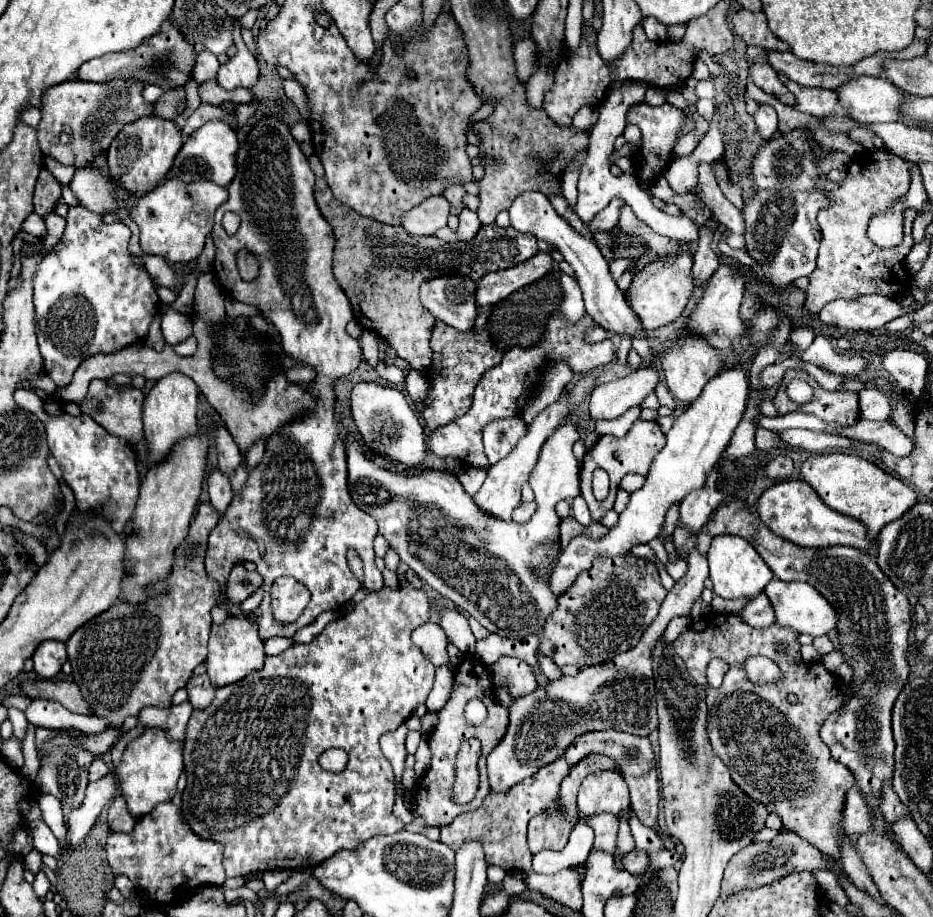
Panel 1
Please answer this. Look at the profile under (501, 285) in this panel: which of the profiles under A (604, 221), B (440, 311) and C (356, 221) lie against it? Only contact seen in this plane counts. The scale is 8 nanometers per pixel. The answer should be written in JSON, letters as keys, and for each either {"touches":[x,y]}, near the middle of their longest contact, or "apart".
{"A":"apart","B":{"touches":[475,298]},"C":{"touches":[507,267]}}

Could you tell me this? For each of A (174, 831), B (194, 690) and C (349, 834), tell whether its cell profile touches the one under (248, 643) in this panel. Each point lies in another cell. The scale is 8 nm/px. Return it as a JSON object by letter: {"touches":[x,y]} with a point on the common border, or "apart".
{"A":"apart","B":{"touches":[210,681]},"C":{"touches":[246,675]}}

